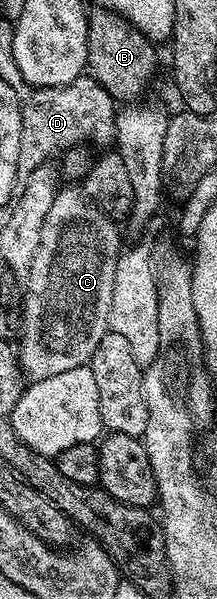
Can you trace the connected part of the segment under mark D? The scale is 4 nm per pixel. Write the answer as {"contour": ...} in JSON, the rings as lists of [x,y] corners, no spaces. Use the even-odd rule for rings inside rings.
{"contour":[[[92,76],[76,78],[66,86],[42,86],[28,91],[28,100],[22,101],[22,138],[19,140],[17,164],[18,179],[31,176],[35,169],[56,159],[72,146],[105,146],[117,136],[115,99]]]}

